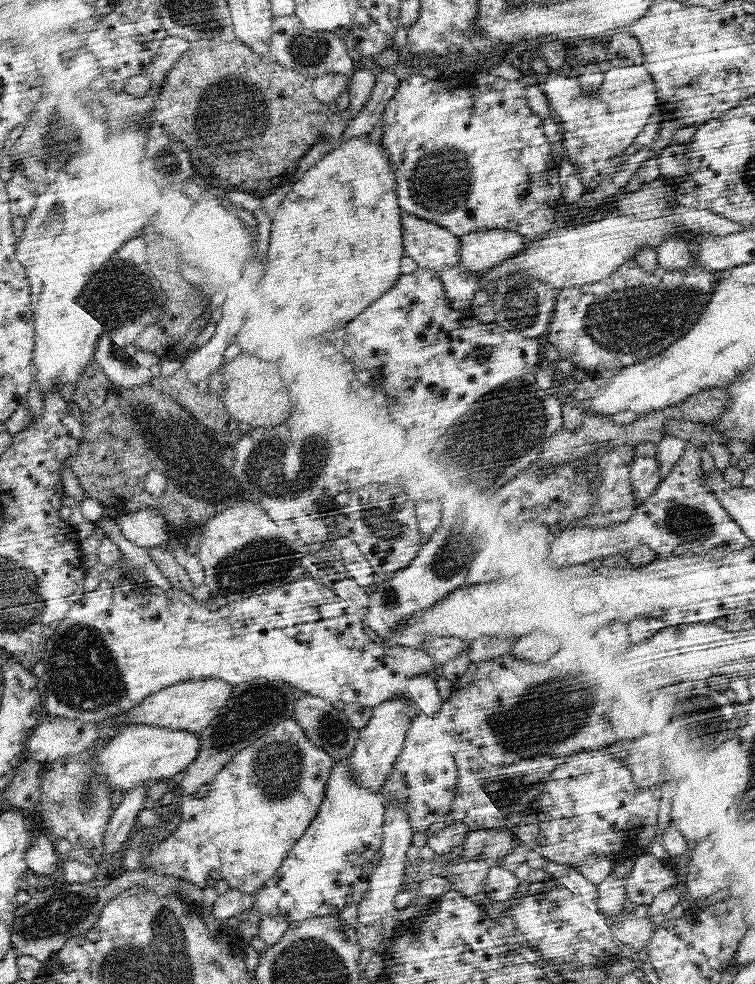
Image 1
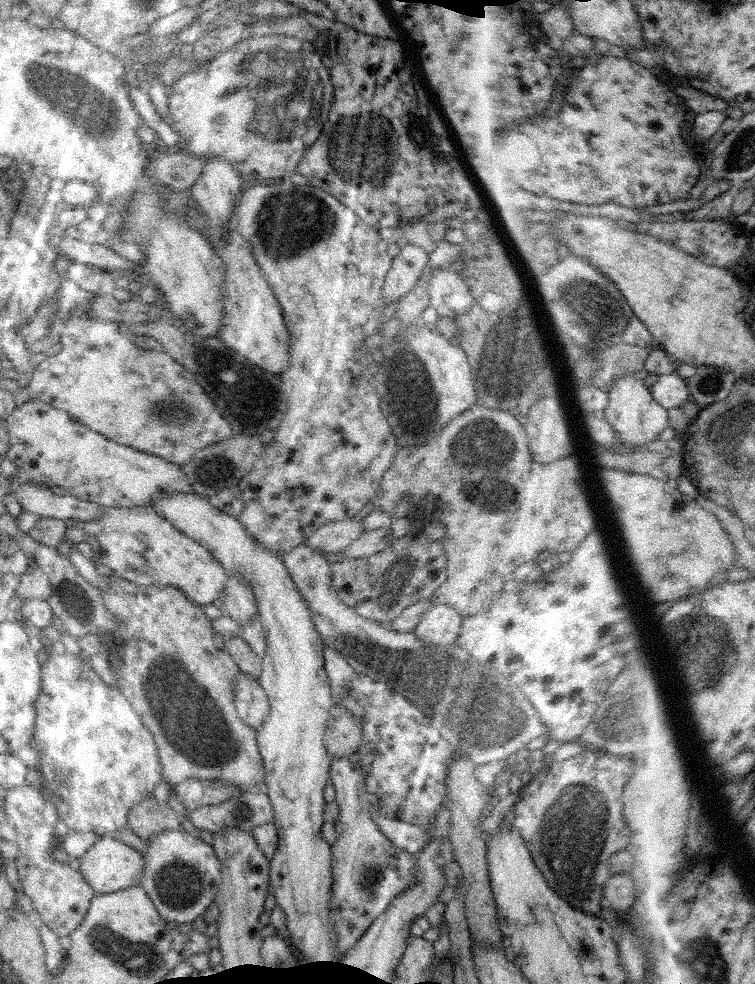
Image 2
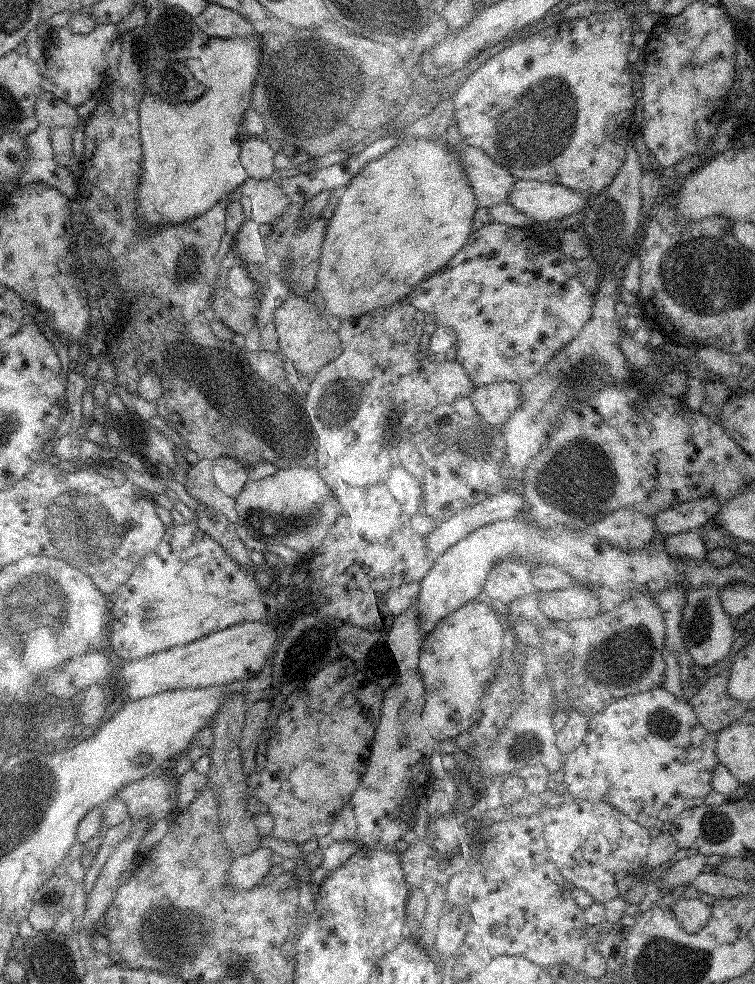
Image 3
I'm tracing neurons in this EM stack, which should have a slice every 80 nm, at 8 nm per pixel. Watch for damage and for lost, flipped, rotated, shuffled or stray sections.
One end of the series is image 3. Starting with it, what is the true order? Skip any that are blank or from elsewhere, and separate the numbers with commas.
3, 2, 1

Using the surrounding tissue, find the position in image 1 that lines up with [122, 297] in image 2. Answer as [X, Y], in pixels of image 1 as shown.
[159, 816]

